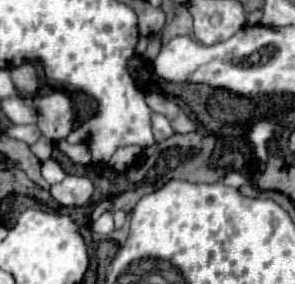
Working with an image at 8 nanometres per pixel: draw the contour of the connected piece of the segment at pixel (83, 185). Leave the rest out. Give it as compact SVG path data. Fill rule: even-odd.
M67 175L61 183L51 185L51 195L65 207L81 207L93 195L93 183L87 177Z

